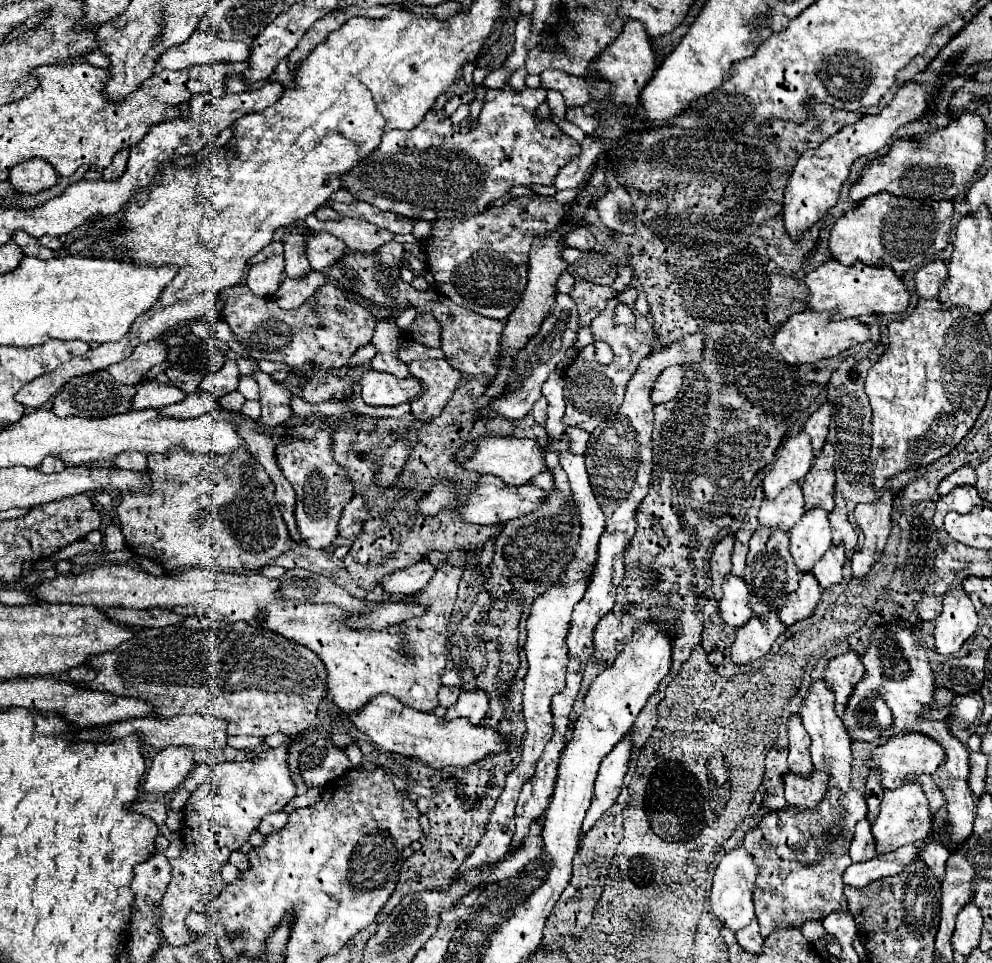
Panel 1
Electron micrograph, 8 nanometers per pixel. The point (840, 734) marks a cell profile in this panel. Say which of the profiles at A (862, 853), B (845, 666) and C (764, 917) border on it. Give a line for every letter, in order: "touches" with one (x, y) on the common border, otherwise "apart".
A: apart
B: touches (834, 698)
C: touches (839, 789)

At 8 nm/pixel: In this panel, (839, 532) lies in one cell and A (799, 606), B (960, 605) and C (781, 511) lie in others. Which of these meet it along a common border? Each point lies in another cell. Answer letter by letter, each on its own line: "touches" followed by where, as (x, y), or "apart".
A: apart
B: apart
C: apart

